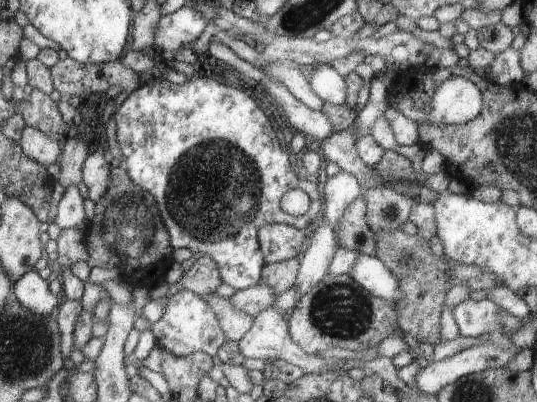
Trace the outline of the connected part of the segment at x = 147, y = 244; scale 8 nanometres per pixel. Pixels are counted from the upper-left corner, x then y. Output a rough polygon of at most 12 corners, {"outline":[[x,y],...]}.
{"outline":[[114,163],[85,234],[91,268],[150,289],[178,263],[154,195]]}

